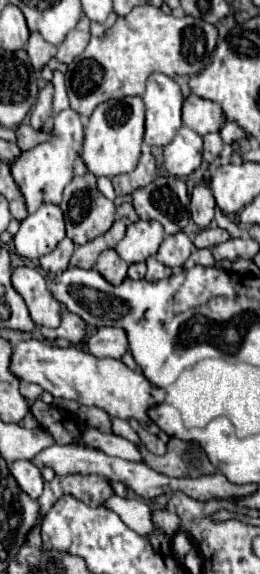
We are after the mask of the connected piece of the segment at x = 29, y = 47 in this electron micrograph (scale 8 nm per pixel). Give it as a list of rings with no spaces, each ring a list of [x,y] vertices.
[[[32,33],[30,39],[28,39],[28,43],[26,43],[26,53],[28,53],[30,61],[32,61],[32,67],[36,71],[40,71],[56,55],[56,47],[50,45],[50,43],[46,43],[40,37],[40,33]]]

